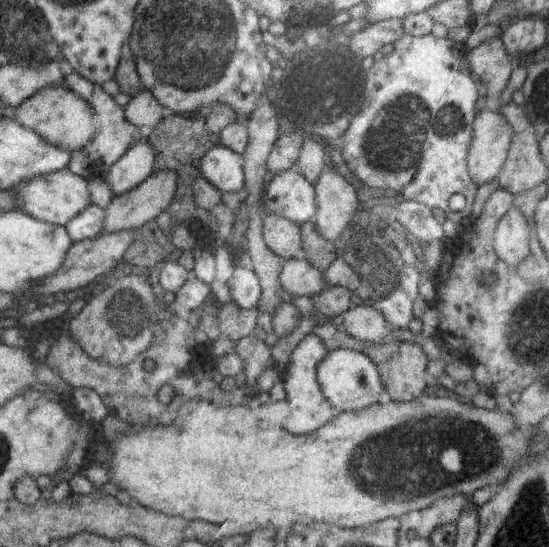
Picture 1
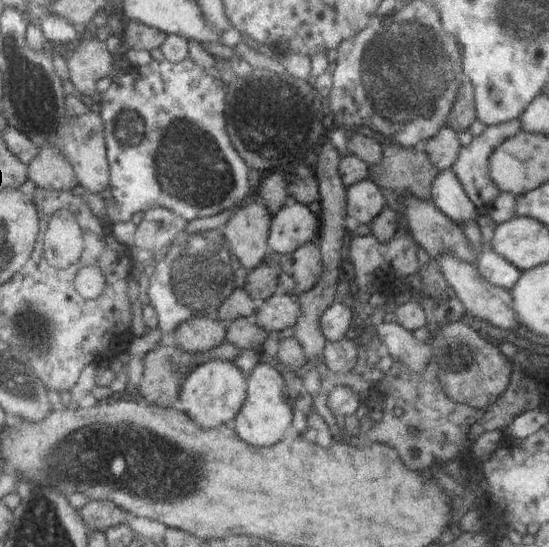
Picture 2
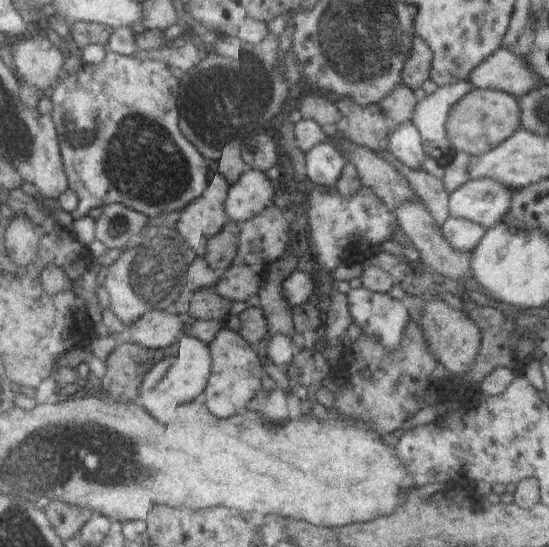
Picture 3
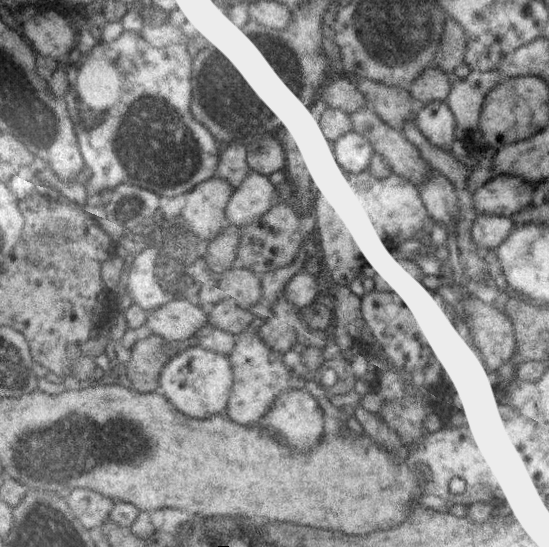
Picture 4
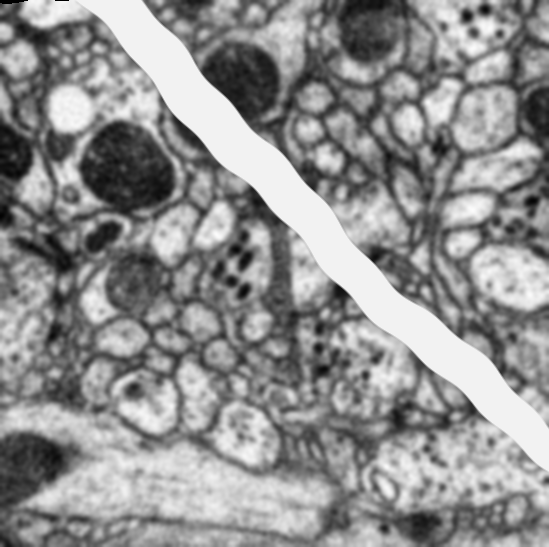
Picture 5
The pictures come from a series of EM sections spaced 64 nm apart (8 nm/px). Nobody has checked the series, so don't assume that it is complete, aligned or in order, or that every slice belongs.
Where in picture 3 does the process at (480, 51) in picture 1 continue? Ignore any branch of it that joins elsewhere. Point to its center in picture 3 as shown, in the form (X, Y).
(37, 62)

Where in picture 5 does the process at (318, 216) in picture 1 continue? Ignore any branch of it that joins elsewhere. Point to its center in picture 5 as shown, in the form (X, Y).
(172, 240)

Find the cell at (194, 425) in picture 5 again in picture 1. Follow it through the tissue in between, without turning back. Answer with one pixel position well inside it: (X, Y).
(299, 410)

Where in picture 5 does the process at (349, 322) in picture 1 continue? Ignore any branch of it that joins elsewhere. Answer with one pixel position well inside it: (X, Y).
(126, 338)

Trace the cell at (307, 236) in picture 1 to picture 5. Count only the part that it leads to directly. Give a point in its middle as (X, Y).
(183, 289)

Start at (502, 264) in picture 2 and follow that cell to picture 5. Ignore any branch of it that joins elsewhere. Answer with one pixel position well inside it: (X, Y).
(459, 244)

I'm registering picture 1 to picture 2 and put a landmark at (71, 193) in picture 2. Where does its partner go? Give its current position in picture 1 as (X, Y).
(509, 191)

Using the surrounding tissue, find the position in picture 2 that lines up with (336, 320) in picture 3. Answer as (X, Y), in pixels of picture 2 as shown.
(365, 356)

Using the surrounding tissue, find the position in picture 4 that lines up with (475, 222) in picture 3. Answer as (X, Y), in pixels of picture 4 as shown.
(507, 213)

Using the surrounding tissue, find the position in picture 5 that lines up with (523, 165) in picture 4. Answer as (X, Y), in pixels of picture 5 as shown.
(498, 174)

